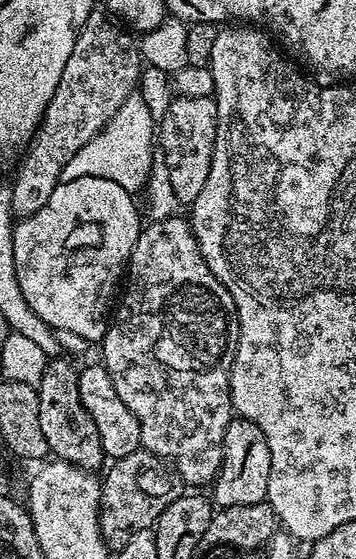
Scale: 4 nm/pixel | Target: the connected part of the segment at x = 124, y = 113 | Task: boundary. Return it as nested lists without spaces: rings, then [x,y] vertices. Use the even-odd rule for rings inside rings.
[[[132,96],[117,108],[115,115],[104,124],[101,132],[69,160],[63,169],[62,181],[77,180],[81,176],[101,176],[101,180],[113,180],[121,188],[132,192],[142,191],[147,185],[151,165],[157,161],[157,123],[145,108],[141,96]]]

